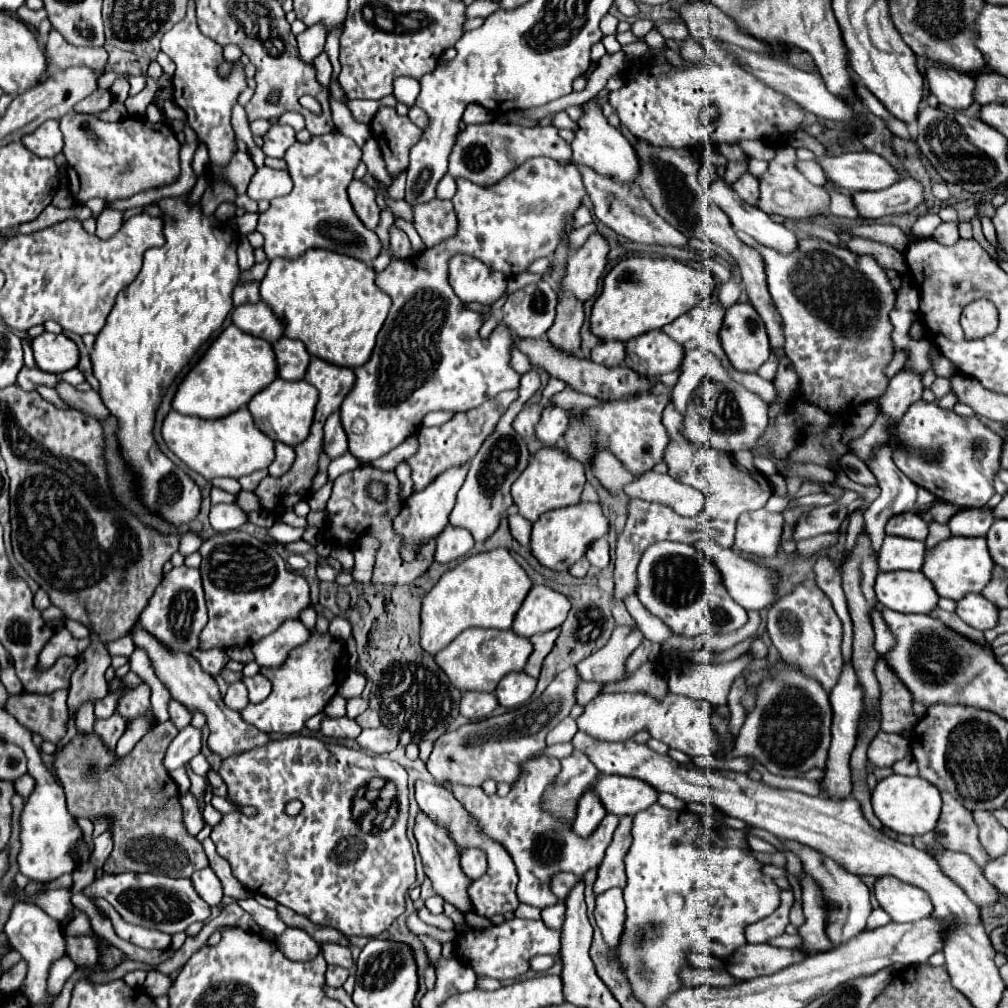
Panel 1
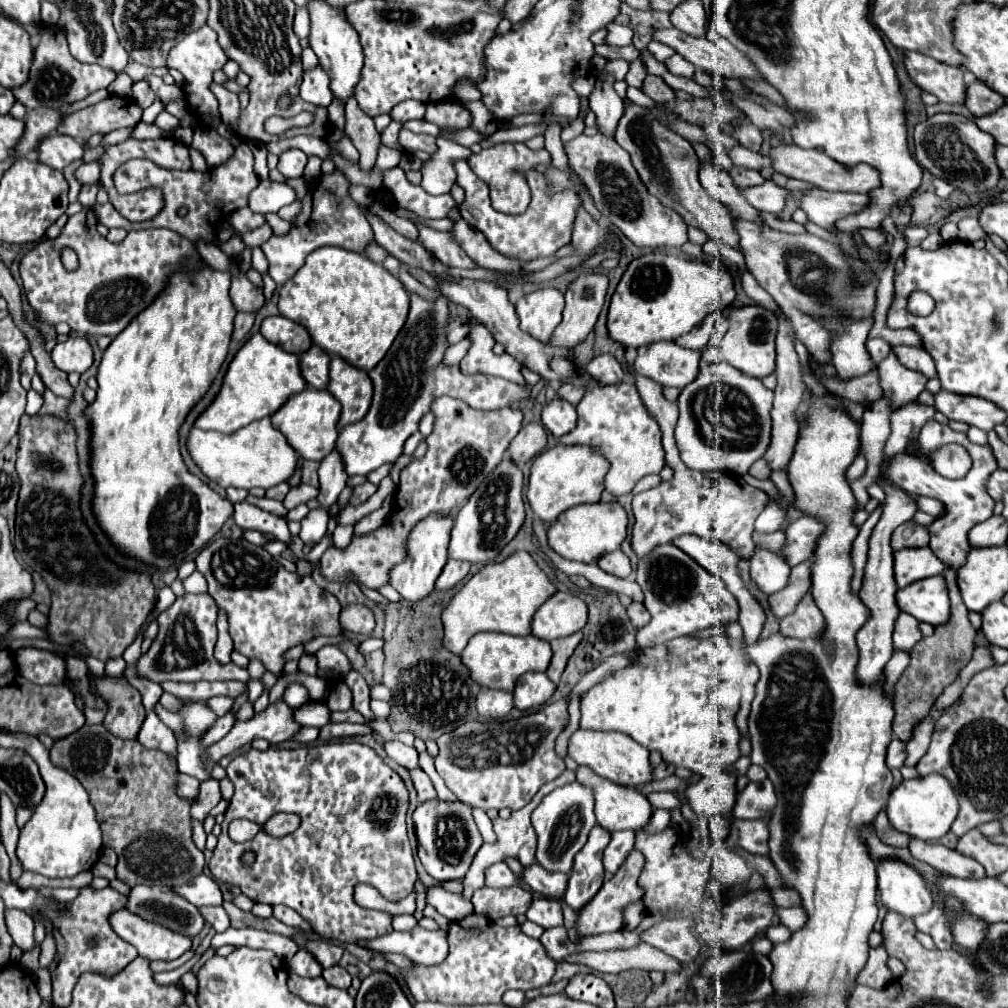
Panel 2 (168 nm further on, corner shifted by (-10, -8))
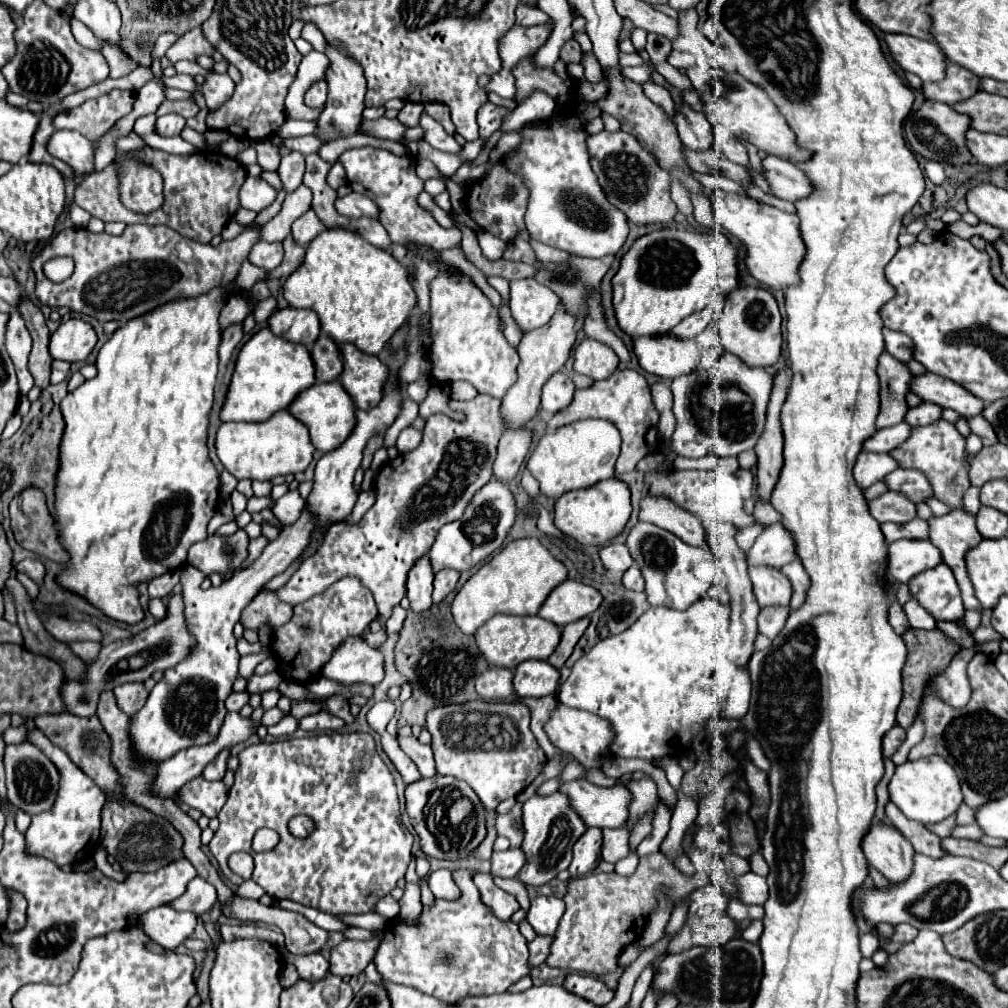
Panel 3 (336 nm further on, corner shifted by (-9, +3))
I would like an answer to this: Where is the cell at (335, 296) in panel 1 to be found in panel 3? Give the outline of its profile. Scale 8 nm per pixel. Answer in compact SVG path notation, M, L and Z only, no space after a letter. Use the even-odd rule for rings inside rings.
M325 230L319 236L315 236L307 246L305 262L299 270L295 270L283 284L283 296L293 308L307 308L317 312L321 322L321 332L331 336L337 344L351 342L359 350L377 356L389 342L389 338L395 334L399 326L405 324L409 318L417 298L409 284L407 270L385 250L375 248L367 240L363 240L359 234L349 230Z

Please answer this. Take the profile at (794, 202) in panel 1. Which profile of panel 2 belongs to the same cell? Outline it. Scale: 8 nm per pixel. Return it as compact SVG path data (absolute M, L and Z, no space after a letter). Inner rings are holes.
M764 181L762 185L740 189L740 193L754 209L770 211L770 213L780 213L786 205L788 195L794 195L796 203L800 201L800 191L786 191L778 187L774 181Z

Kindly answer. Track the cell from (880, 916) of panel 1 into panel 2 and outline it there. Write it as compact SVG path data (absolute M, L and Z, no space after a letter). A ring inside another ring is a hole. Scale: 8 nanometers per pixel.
M884 947L870 949L868 963L866 963L866 967L862 969L858 983L870 985L870 987L874 987L874 989L886 987L886 985L892 981L892 973L890 973L890 969L888 969L888 965L886 965L886 959L888 959L888 955L886 955Z

